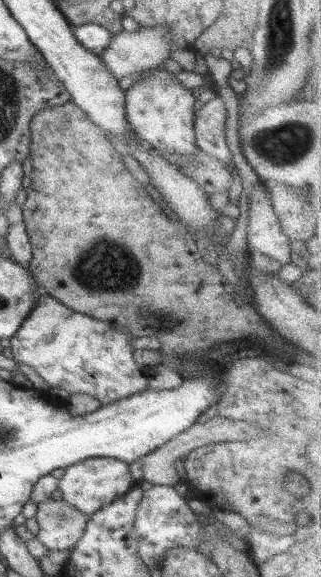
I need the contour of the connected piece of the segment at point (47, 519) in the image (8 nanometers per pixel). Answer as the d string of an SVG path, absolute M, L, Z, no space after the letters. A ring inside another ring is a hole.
M46 498L35 503L37 539L50 550L72 550L82 536L89 515L82 514L66 500Z

